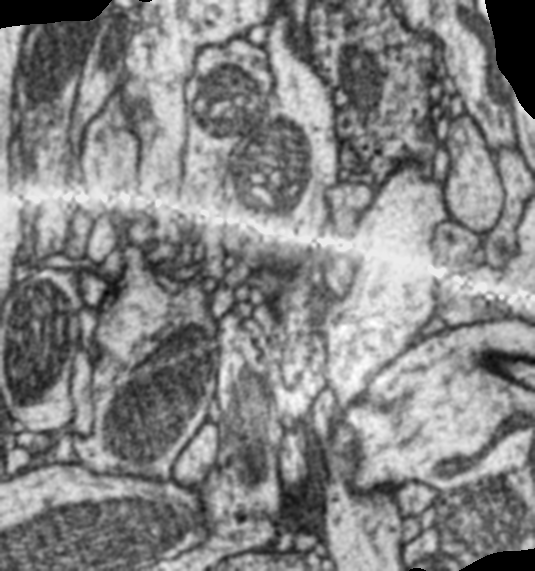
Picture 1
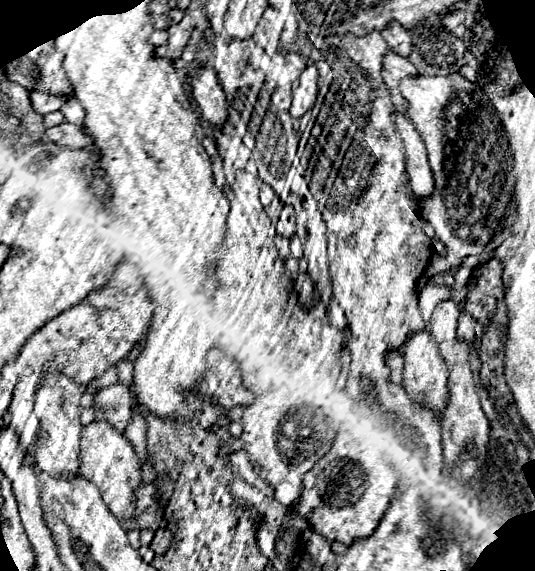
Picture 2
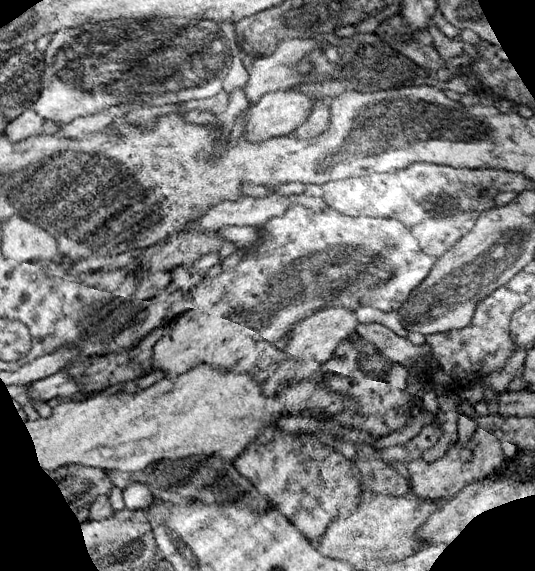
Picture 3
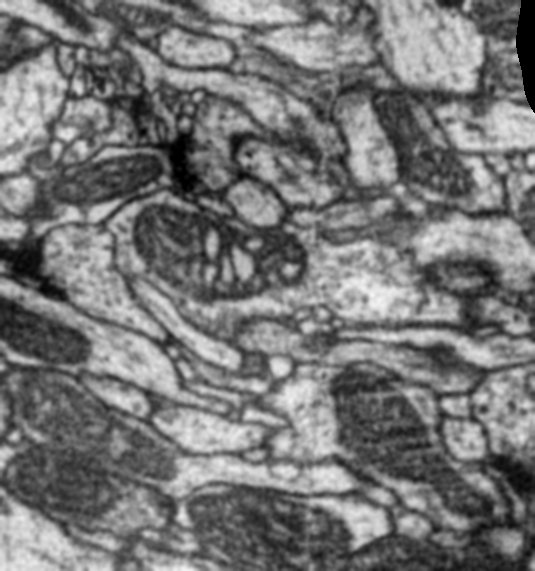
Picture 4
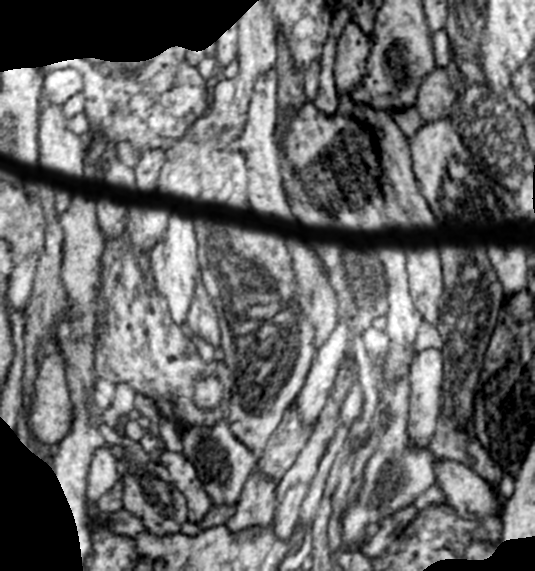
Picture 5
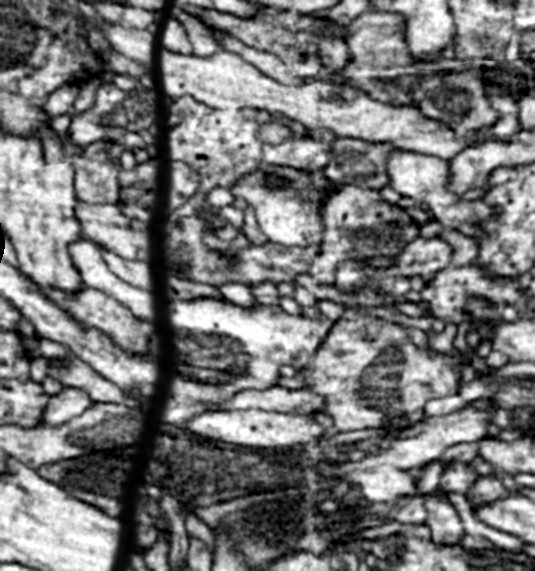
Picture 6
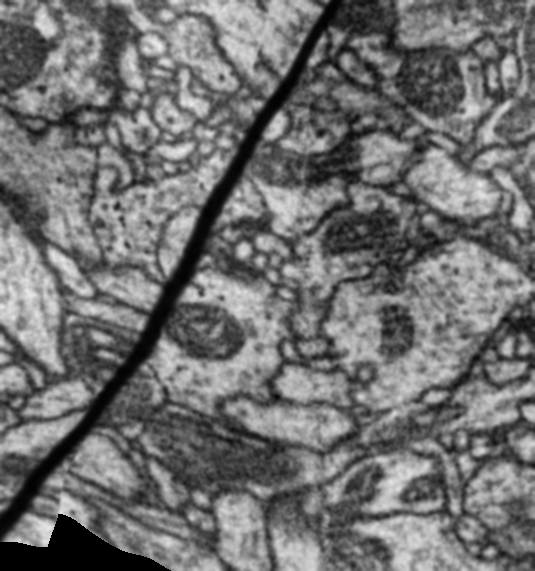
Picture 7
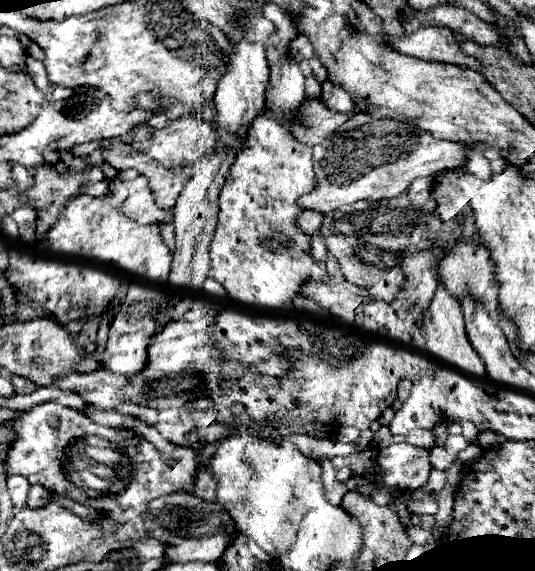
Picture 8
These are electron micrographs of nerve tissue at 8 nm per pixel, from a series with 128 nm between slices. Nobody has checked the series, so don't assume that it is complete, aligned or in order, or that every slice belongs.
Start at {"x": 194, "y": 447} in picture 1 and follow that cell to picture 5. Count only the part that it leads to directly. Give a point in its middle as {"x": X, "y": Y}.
{"x": 352, "y": 46}

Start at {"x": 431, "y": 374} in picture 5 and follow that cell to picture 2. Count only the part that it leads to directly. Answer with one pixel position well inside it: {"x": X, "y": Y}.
{"x": 395, "y": 361}

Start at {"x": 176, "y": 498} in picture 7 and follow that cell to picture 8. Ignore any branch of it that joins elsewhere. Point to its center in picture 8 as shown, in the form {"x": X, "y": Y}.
{"x": 336, "y": 98}

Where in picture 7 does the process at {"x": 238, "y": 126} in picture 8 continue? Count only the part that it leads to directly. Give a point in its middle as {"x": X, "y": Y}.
{"x": 300, "y": 557}

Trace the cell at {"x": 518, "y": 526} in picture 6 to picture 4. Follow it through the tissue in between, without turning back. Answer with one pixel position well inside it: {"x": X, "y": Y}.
{"x": 359, "y": 411}

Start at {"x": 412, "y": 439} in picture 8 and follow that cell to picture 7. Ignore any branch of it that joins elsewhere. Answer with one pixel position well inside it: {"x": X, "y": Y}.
{"x": 139, "y": 134}

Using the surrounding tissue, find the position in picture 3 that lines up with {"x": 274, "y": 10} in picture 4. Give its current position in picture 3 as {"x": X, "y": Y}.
{"x": 416, "y": 543}

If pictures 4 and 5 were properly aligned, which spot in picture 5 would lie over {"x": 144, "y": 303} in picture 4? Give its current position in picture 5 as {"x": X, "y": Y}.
{"x": 332, "y": 359}

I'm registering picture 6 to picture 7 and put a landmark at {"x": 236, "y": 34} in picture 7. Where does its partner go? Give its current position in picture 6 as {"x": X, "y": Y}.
{"x": 191, "y": 4}

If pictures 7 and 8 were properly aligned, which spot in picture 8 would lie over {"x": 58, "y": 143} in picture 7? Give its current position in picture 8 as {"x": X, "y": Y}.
{"x": 499, "y": 419}

